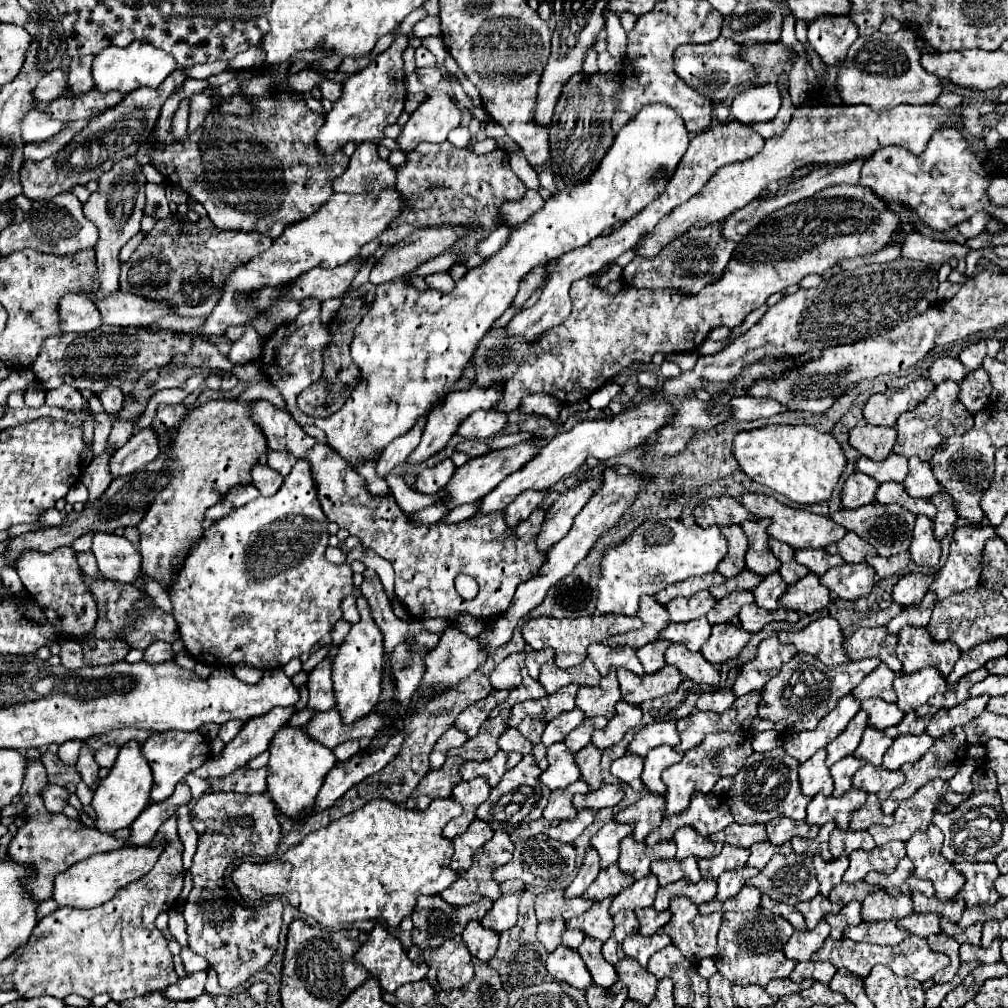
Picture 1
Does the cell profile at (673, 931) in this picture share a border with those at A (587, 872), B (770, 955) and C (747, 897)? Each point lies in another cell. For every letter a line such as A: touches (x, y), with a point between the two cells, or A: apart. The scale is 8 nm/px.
A: apart
B: touches (717, 935)
C: touches (709, 913)

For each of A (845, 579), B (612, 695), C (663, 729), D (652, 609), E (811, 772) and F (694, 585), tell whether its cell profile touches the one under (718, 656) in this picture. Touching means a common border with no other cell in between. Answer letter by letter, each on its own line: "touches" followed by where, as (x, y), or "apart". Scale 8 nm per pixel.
A: apart
B: apart
C: apart
D: apart
E: apart
F: apart

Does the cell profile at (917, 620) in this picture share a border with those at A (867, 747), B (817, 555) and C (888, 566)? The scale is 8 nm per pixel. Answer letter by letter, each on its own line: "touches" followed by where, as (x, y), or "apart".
A: apart
B: apart
C: apart

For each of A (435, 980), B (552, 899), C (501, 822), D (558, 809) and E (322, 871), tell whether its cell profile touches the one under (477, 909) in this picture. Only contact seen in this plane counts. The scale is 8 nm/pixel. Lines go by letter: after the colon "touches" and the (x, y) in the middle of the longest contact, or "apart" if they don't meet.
A: touches (436, 947)
B: apart
C: apart
D: apart
E: touches (421, 896)

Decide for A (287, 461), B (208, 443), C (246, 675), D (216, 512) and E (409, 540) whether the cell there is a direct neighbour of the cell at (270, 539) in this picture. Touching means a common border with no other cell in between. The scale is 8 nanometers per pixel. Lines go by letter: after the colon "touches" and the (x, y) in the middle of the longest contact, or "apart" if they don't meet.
A: touches (291, 468)
B: touches (185, 558)
C: touches (257, 668)
D: touches (226, 515)
E: touches (315, 488)

